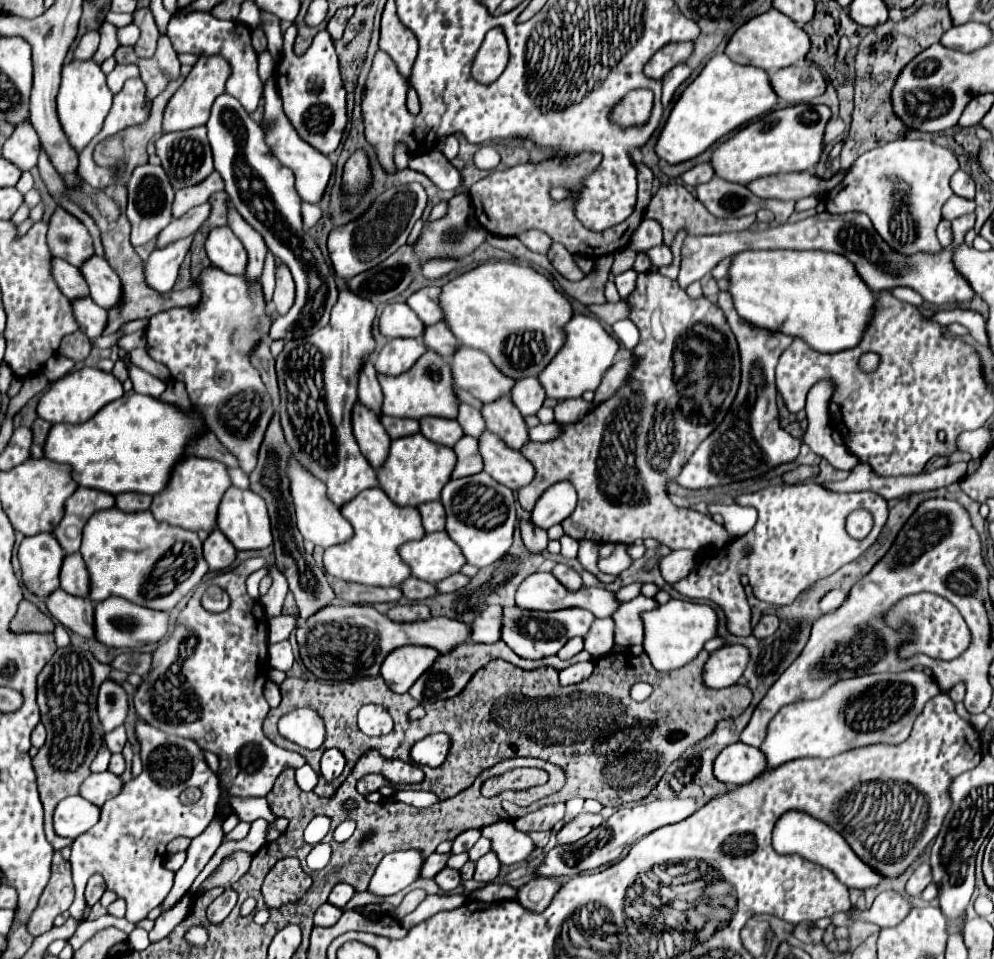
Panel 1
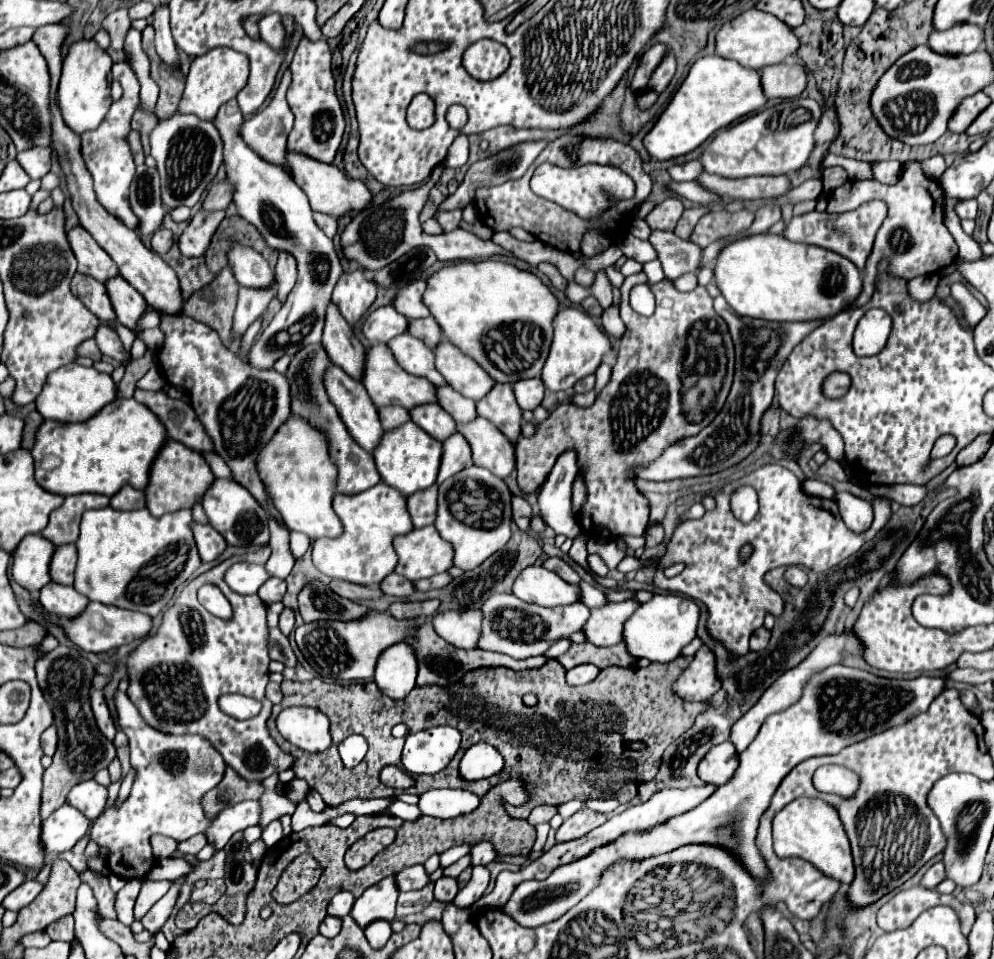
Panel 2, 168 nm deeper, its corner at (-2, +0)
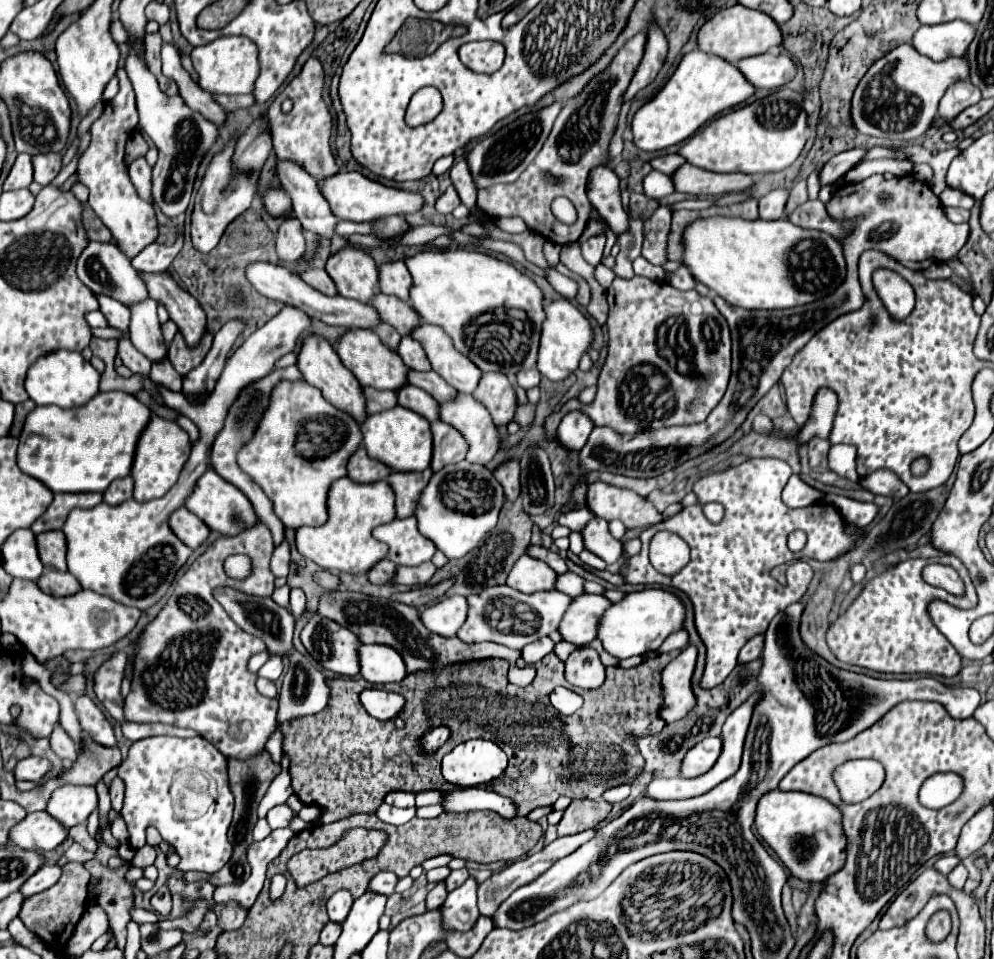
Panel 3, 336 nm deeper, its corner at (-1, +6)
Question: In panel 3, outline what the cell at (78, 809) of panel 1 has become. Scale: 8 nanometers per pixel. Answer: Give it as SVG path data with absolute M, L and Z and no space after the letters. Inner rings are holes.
M47 811L29 813L21 821L21 825L15 825L11 829L11 843L21 849L33 849L33 851L51 851L57 845L61 845L69 835L69 829L51 817Z

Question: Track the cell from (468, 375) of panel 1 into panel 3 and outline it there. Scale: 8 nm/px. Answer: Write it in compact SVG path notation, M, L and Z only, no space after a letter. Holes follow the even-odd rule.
M421 323L411 337L421 341L433 365L433 371L437 371L449 385L453 385L459 393L475 391L483 375L481 369L469 357L465 357L453 347L451 337L447 337L443 329L439 329L437 325Z

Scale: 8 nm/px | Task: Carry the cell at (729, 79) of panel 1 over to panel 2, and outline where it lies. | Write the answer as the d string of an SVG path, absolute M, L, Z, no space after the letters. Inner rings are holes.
M718 55L700 57L690 67L688 77L670 99L654 127L644 137L644 147L652 159L666 161L690 153L702 145L718 129L740 121L744 115L762 109L766 95L760 85L760 75L754 69L744 69L736 61Z

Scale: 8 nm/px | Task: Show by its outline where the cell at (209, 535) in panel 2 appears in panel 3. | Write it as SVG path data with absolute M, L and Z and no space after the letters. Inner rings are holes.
M179 507L171 517L169 517L169 525L175 531L177 537L181 537L183 543L187 543L191 549L197 549L199 545L203 545L209 537L209 527L197 517L193 515L189 509Z

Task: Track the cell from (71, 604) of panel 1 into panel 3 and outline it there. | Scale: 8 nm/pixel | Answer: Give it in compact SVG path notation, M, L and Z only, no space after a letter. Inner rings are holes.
M45 571L39 577L37 585L43 593L55 595L55 597L69 597L81 591L79 581L71 573L59 573L59 571Z

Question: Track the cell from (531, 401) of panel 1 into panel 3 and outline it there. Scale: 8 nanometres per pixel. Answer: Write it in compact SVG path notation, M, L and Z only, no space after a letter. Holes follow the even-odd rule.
M529 369L529 371L519 371L517 373L517 385L523 387L525 391L537 387L541 381L541 373L537 369Z

